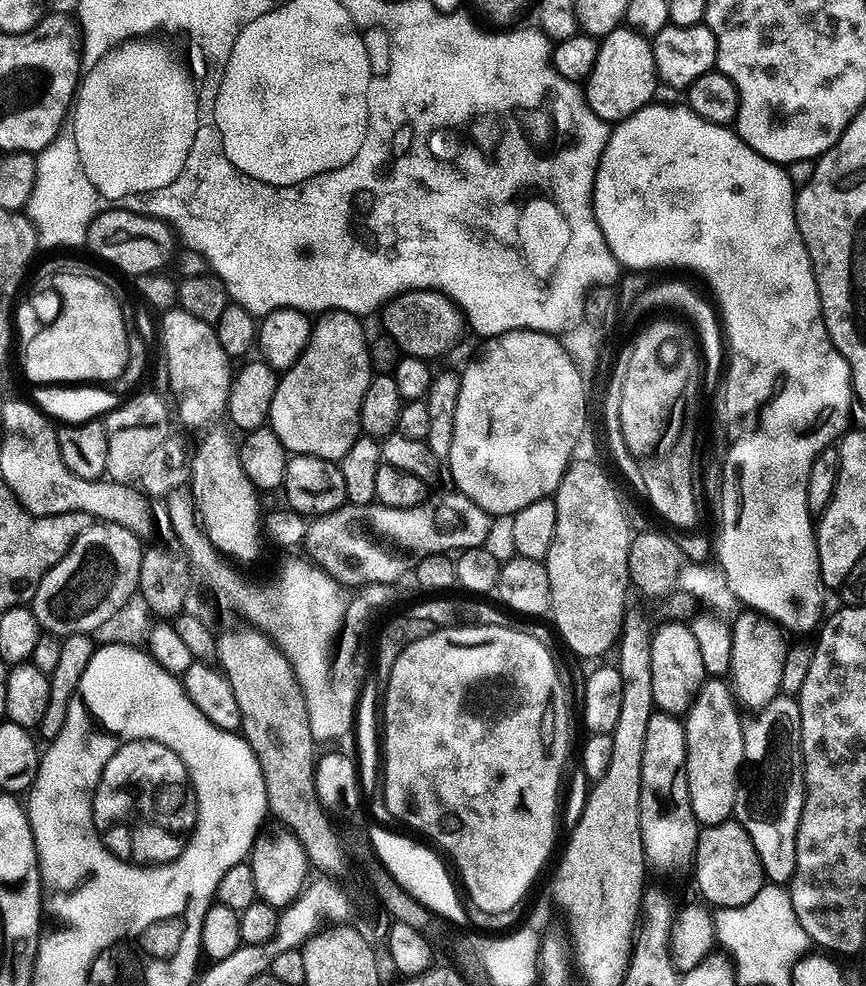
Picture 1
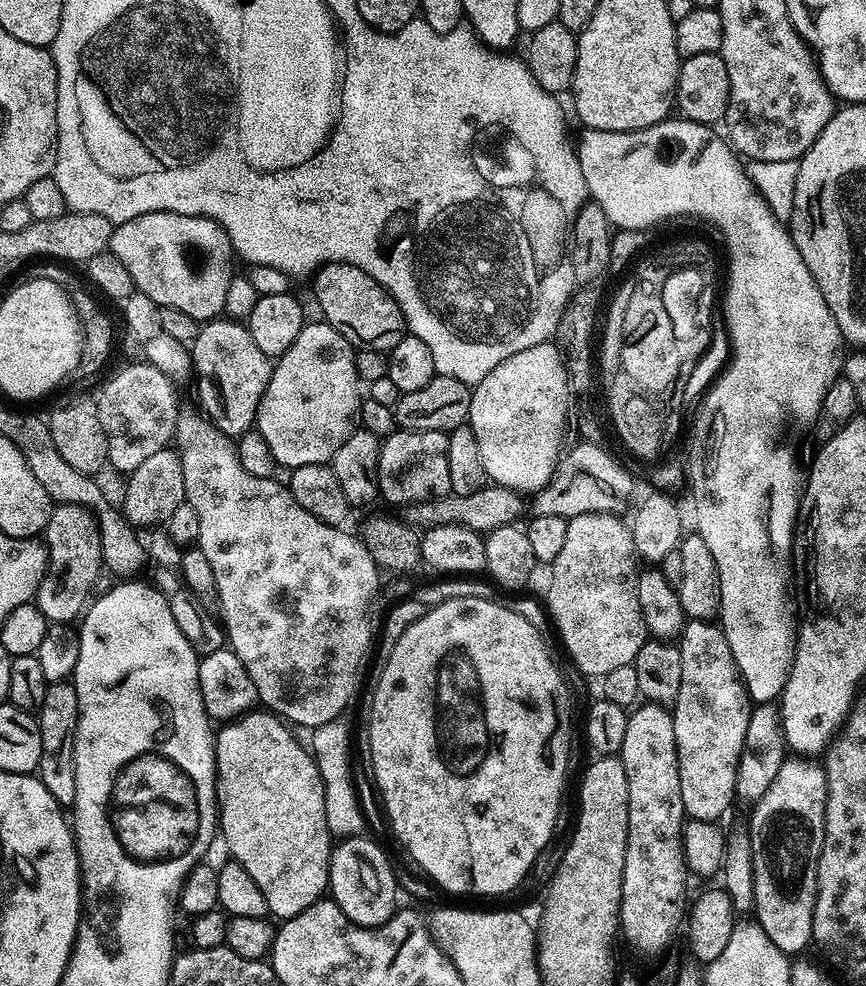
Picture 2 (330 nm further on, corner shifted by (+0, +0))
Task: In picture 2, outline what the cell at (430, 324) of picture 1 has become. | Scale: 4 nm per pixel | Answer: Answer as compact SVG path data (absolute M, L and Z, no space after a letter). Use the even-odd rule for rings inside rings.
M329 260L315 269L312 278L312 292L316 295L316 304L320 307L321 314L324 315L321 316L323 323L338 330L338 334L349 340L353 348L369 348L387 354L394 346L398 346L398 342L406 334L404 315L387 290L378 282L374 282L374 278L366 274L366 270L358 270L358 266L350 266L344 260Z

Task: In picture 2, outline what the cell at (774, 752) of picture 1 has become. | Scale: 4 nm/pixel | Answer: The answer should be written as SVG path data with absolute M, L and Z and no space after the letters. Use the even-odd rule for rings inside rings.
M785 762L778 770L770 790L755 801L752 812L752 865L754 866L754 909L755 923L785 954L800 952L812 944L812 923L816 905L816 879L818 878L818 858L822 854L824 827L826 826L826 802L828 783L823 767L814 762Z

